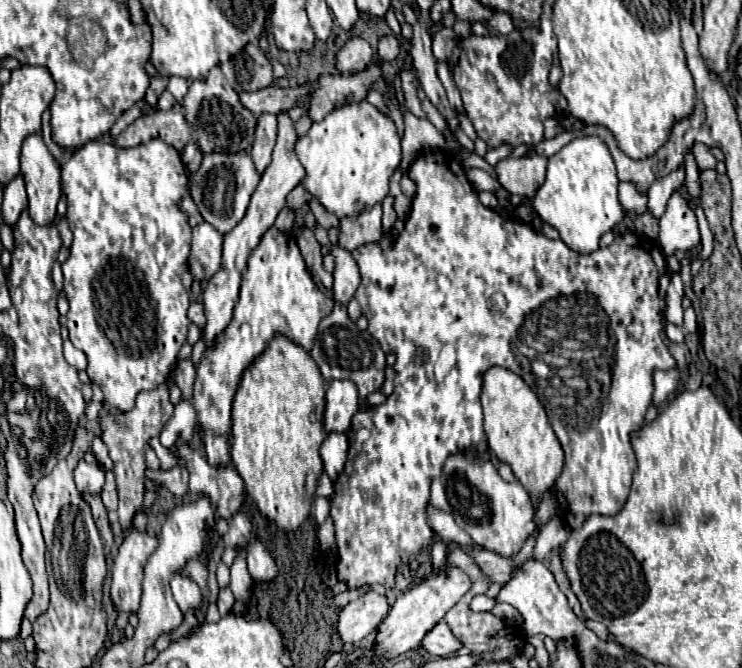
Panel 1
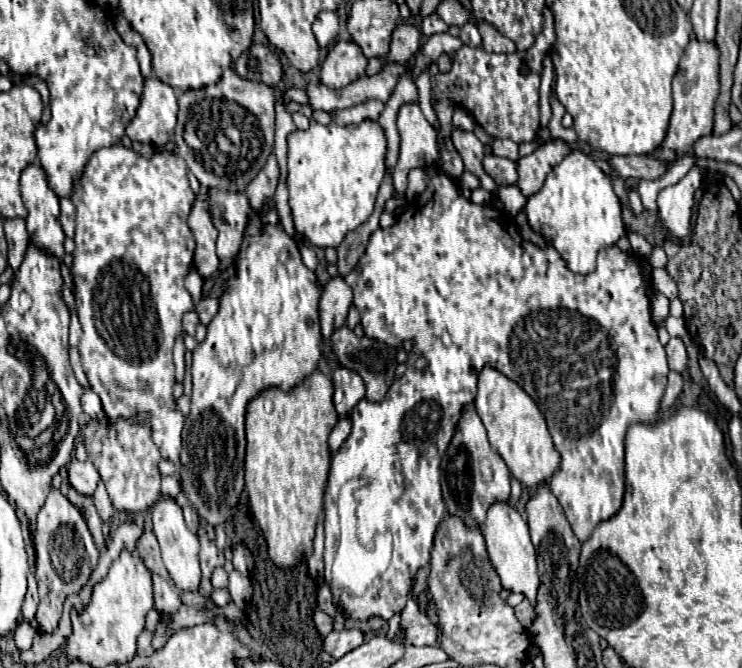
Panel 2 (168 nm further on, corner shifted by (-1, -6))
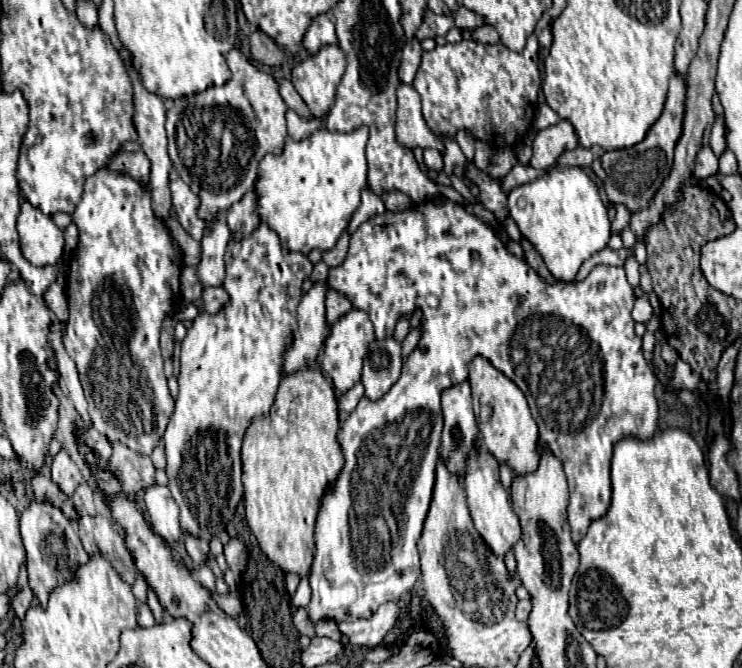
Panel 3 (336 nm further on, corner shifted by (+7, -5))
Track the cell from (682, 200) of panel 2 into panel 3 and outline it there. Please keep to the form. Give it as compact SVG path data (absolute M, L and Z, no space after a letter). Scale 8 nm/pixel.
M705 145L705 147L701 147L699 153L697 153L693 175L705 179L709 173L715 173L715 171L717 171L717 165L719 165L719 159L717 159L715 153L711 151L711 147Z

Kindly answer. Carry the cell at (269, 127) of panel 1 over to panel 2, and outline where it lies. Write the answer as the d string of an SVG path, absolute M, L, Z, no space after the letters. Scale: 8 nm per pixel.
M271 154L267 158L265 166L257 172L257 176L249 182L249 186L245 190L253 210L263 208L263 204L267 204L267 200L273 202L273 194L275 194L277 182L279 182L279 166L277 166L275 154Z

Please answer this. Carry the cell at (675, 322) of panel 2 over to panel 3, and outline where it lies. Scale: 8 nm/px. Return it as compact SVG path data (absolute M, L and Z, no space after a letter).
M637 297L635 307L633 307L633 321L635 323L645 323L651 317L651 313L653 313L651 303L647 299L643 299L643 297Z

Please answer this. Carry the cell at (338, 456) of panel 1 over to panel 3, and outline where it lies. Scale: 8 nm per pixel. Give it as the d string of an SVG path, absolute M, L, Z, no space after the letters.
M359 381L359 383L355 383L345 395L343 395L343 399L341 399L341 403L339 403L339 409L341 409L341 415L339 415L339 419L345 419L355 407L357 407L357 403L359 403L359 399L363 397L363 383Z

